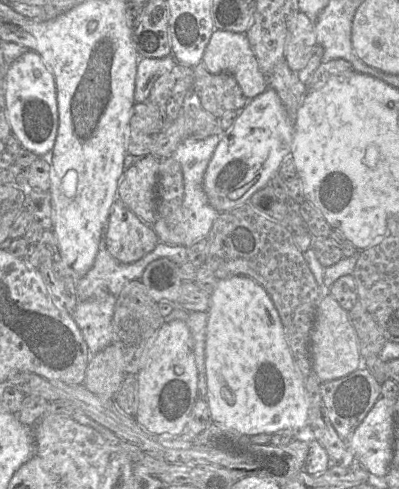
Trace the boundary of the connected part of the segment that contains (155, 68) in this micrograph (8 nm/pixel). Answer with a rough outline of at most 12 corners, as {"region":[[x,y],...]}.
{"region":[[172,54],[140,58],[135,76],[135,103],[148,101],[156,79],[177,63]]}

